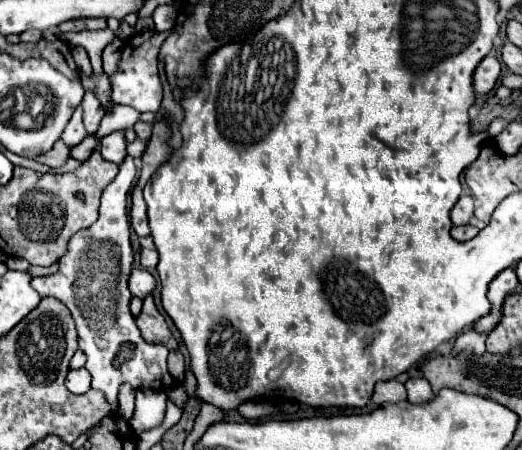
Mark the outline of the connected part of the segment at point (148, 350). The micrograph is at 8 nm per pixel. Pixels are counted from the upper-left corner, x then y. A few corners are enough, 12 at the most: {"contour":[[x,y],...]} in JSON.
{"contour":[[132,156],[40,296],[72,312],[92,388],[170,390],[168,348],[130,312]]}

